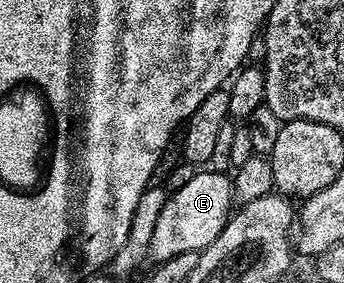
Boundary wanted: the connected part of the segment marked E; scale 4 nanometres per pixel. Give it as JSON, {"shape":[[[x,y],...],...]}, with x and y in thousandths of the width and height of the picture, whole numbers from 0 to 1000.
{"shape":[[[593,604],[561,608],[552,647],[509,671],[471,731],[430,876],[430,908],[448,915],[445,926],[462,929],[541,887],[581,894],[602,880],[622,845],[634,845],[677,749],[674,625],[663,611],[581,608]]]}

